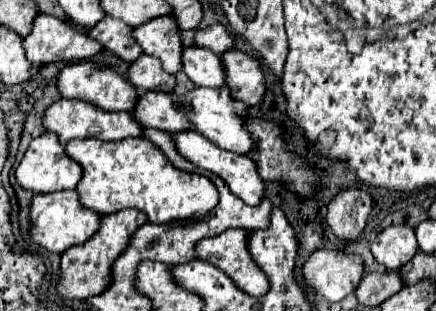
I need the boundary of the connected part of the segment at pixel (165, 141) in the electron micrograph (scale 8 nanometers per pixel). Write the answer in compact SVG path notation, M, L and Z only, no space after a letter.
M143 130L143 136L145 136L147 140L151 140L159 150L163 150L163 154L169 156L169 162L173 162L177 168L181 168L181 170L185 170L185 172L187 172L187 168L195 168L191 162L187 162L185 158L181 158L181 156L177 154L175 144L173 144L173 140L171 140L171 134L165 134L165 132L159 132L159 130Z

